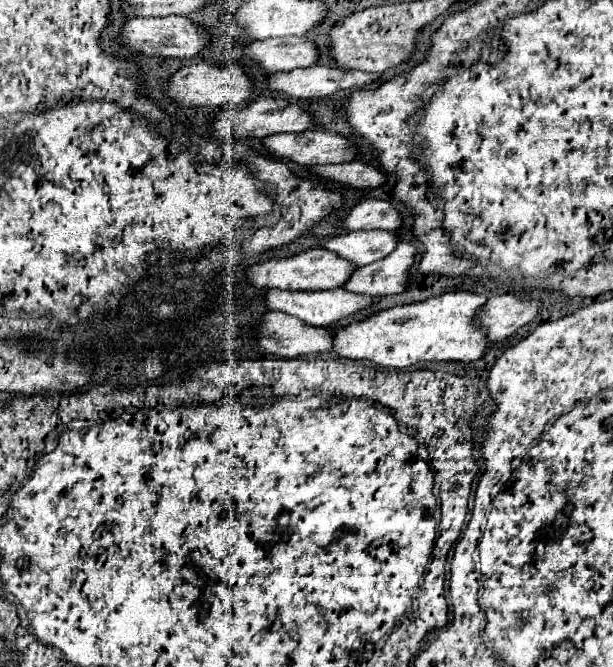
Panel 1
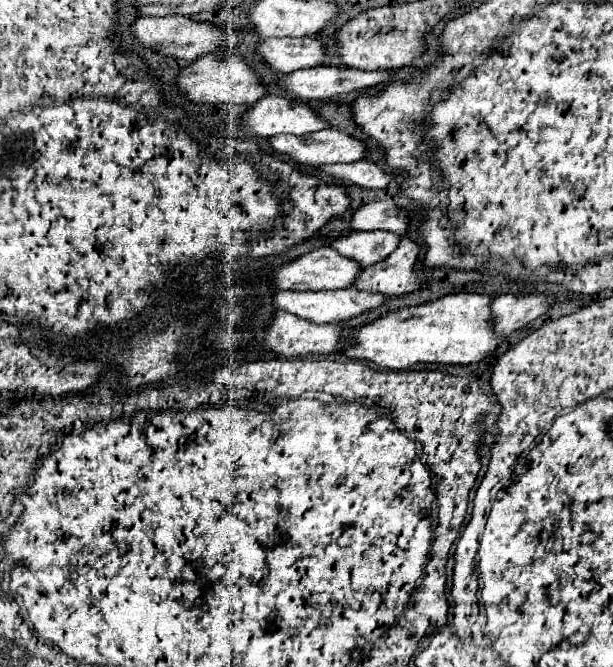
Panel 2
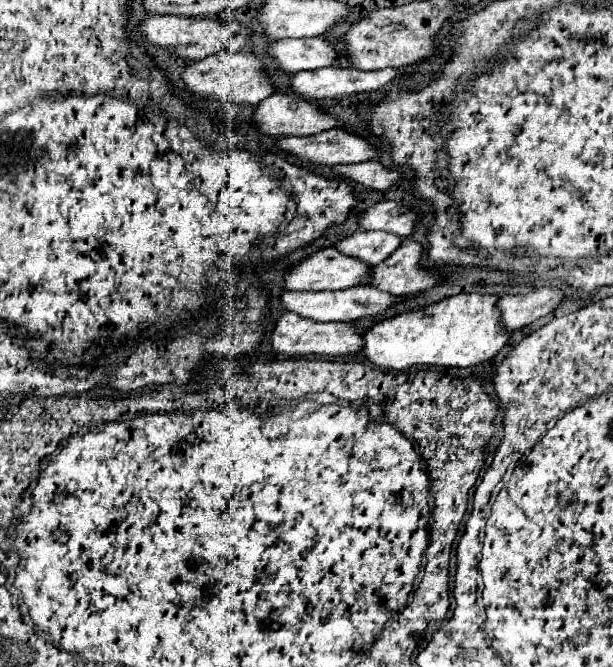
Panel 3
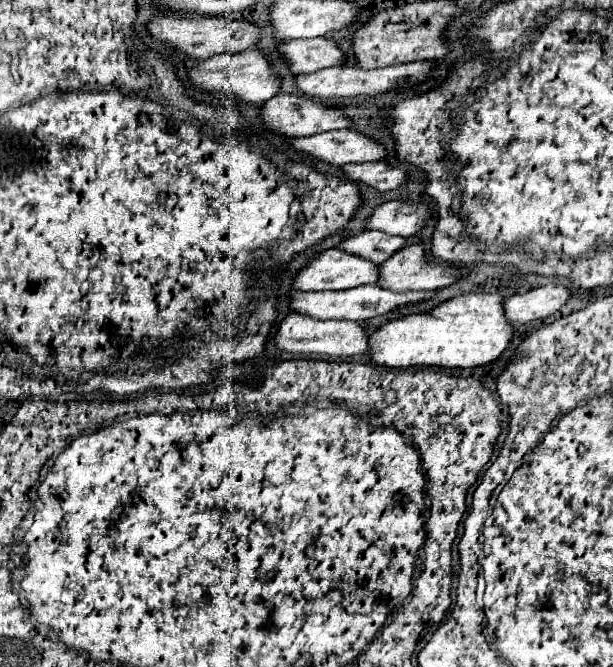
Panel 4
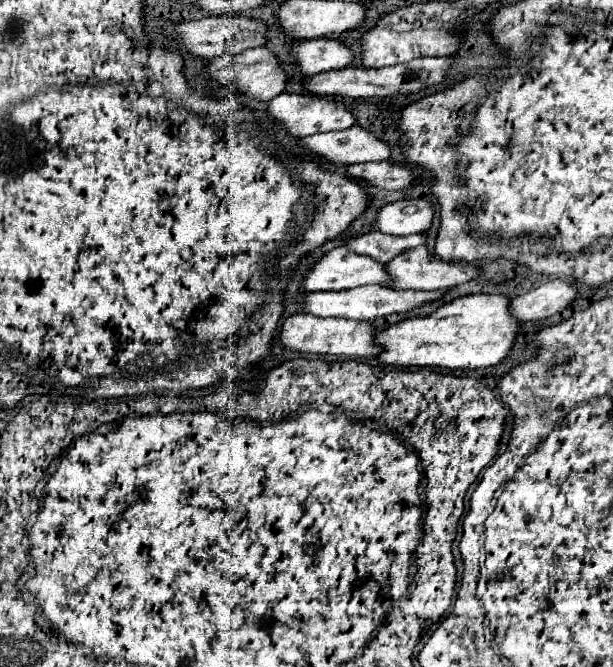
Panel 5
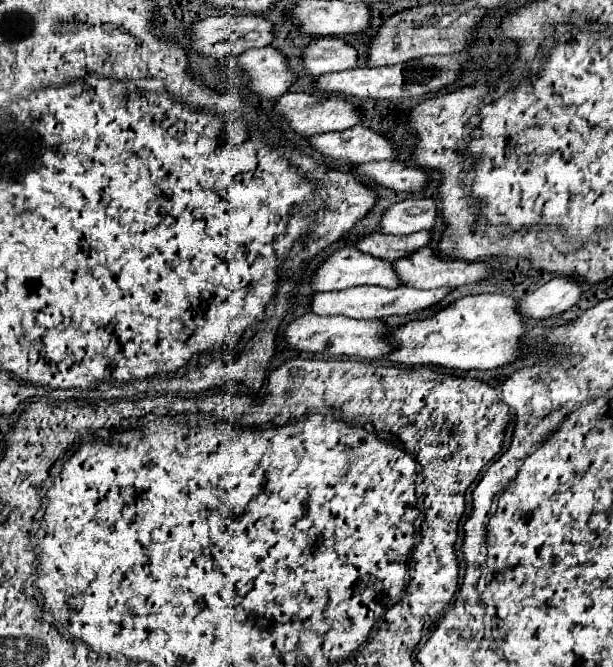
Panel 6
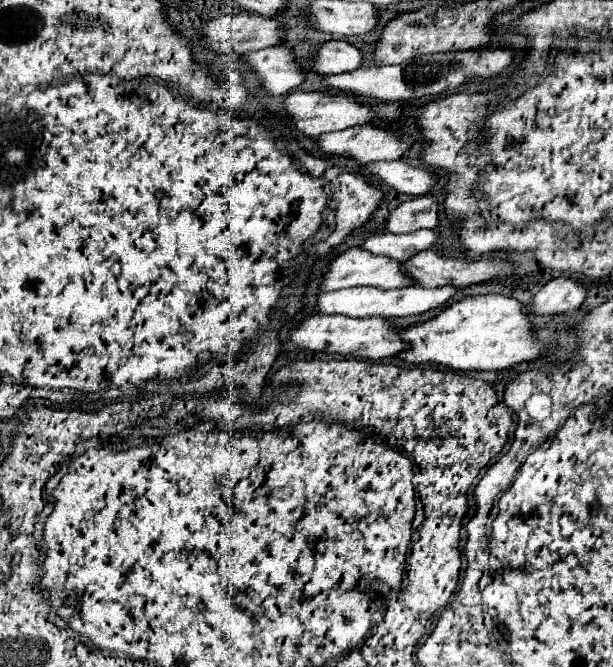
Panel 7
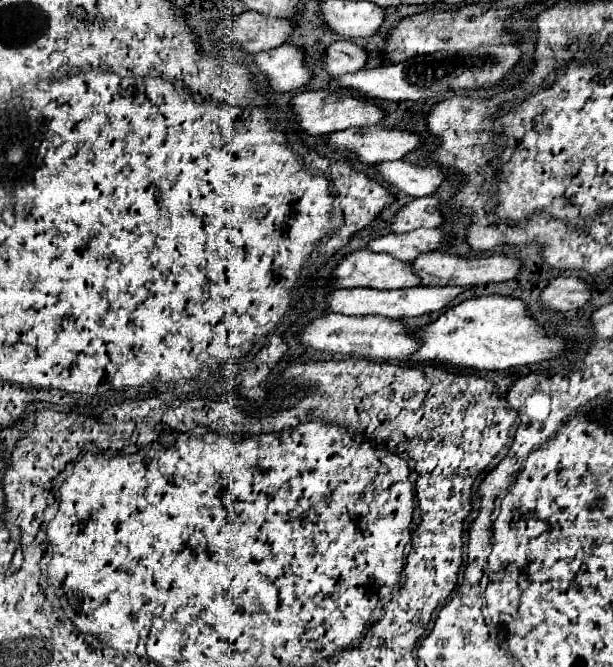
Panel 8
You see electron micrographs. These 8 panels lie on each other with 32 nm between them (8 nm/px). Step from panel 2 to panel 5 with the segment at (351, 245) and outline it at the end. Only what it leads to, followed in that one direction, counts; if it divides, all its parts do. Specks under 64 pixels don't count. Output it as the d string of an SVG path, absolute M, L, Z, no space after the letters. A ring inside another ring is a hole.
M368 232L364 236L358 236L350 240L346 246L354 252L372 256L374 260L388 262L400 254L404 254L410 248L416 248L426 242L426 234L410 234L410 236L390 236L382 232Z

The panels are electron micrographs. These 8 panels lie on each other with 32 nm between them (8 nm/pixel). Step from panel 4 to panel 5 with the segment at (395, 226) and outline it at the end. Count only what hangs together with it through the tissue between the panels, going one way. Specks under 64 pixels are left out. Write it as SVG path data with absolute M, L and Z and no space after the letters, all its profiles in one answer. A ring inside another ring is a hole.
M402 200L384 206L378 212L376 226L384 234L408 236L426 232L434 220L434 204L430 200Z

